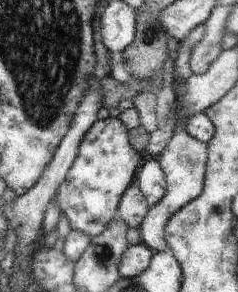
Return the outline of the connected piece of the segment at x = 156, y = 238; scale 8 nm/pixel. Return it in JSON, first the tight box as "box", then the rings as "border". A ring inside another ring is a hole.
{"box":[139,37,207,252],"border":[[[168,37],[167,42],[168,48],[168,62],[166,69],[168,70],[171,79],[170,85],[173,85],[173,90],[176,97],[177,103],[177,119],[174,134],[171,136],[170,142],[166,145],[166,148],[158,156],[157,160],[161,166],[162,172],[164,173],[167,185],[166,194],[164,198],[160,199],[160,202],[153,207],[150,207],[150,212],[147,213],[146,220],[139,226],[140,234],[142,235],[144,244],[152,249],[154,252],[166,252],[170,248],[165,239],[165,226],[171,218],[171,216],[180,210],[185,204],[188,204],[192,199],[200,196],[205,183],[205,164],[207,161],[207,146],[191,137],[185,131],[185,123],[187,122],[187,104],[185,102],[186,96],[186,82],[177,71],[176,60],[178,60],[178,54],[182,43],[176,38]]]}

